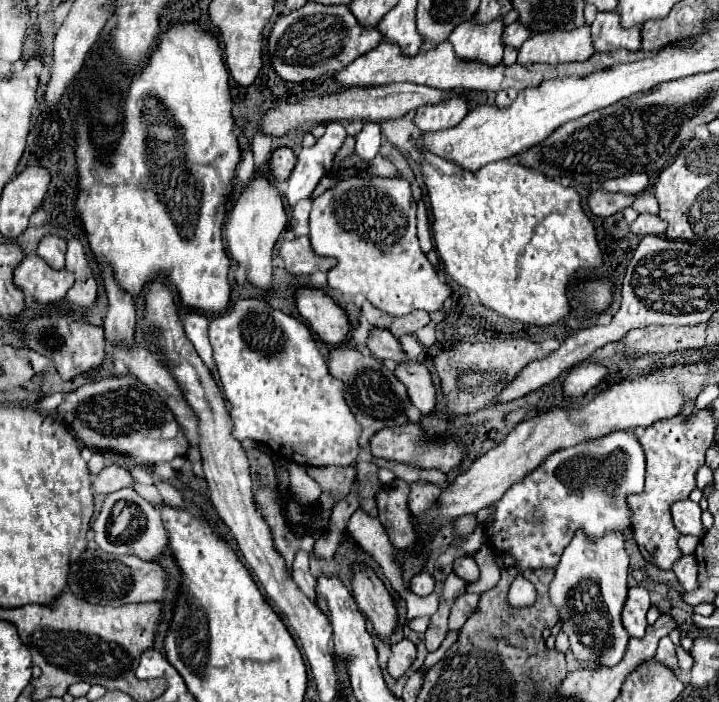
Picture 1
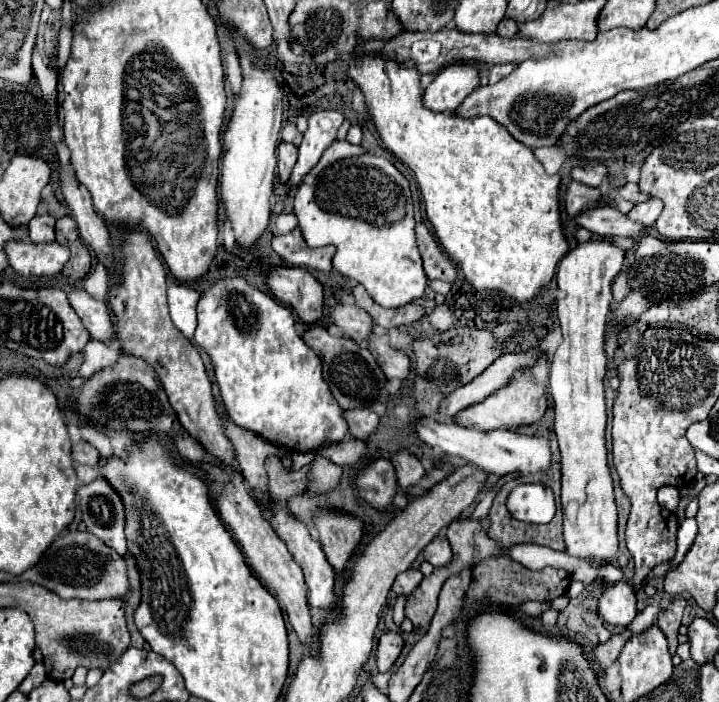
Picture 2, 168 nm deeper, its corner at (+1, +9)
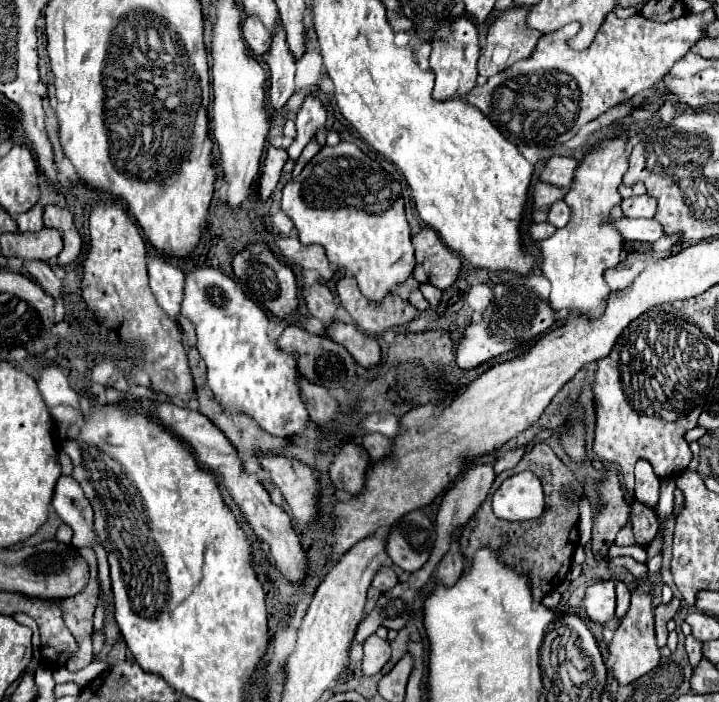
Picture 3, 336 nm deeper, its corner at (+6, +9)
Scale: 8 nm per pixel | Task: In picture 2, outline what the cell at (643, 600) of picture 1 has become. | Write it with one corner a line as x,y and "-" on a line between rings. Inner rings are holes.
619,581
613,587
605,589
605,593
601,593
597,599
601,617
615,627
627,627
635,619
635,605
637,595
625,581

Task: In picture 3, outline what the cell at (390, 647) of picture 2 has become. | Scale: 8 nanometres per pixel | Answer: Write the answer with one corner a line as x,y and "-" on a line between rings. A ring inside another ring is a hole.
376,633
370,635
364,641
364,659
362,659
364,675
376,675
386,665
388,659
390,659
390,643
386,639
380,639

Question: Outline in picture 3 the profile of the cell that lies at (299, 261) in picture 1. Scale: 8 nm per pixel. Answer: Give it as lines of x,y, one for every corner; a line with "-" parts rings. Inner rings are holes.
296,229
290,231
290,235
286,237
278,237
276,239
276,247
280,251
280,255
294,265
300,265
302,269
314,269
320,273
322,279
332,279
332,269
328,265
328,257
324,253
322,245
302,245
298,241
298,233

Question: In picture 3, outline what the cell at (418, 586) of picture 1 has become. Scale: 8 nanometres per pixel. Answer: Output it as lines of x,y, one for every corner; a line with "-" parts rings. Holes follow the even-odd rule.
384,565
384,567
382,567
382,573
376,573
372,587
376,587
378,591
384,593
384,591
392,589
396,583
398,583
398,575
394,573
394,569
392,569
390,565

